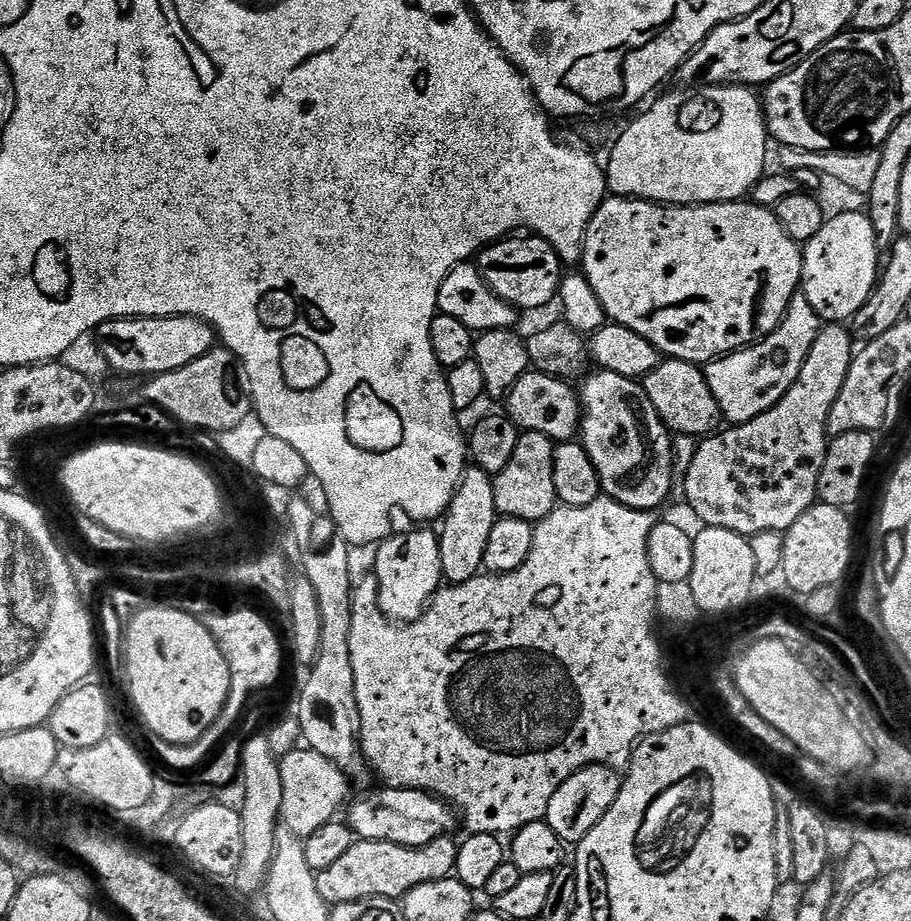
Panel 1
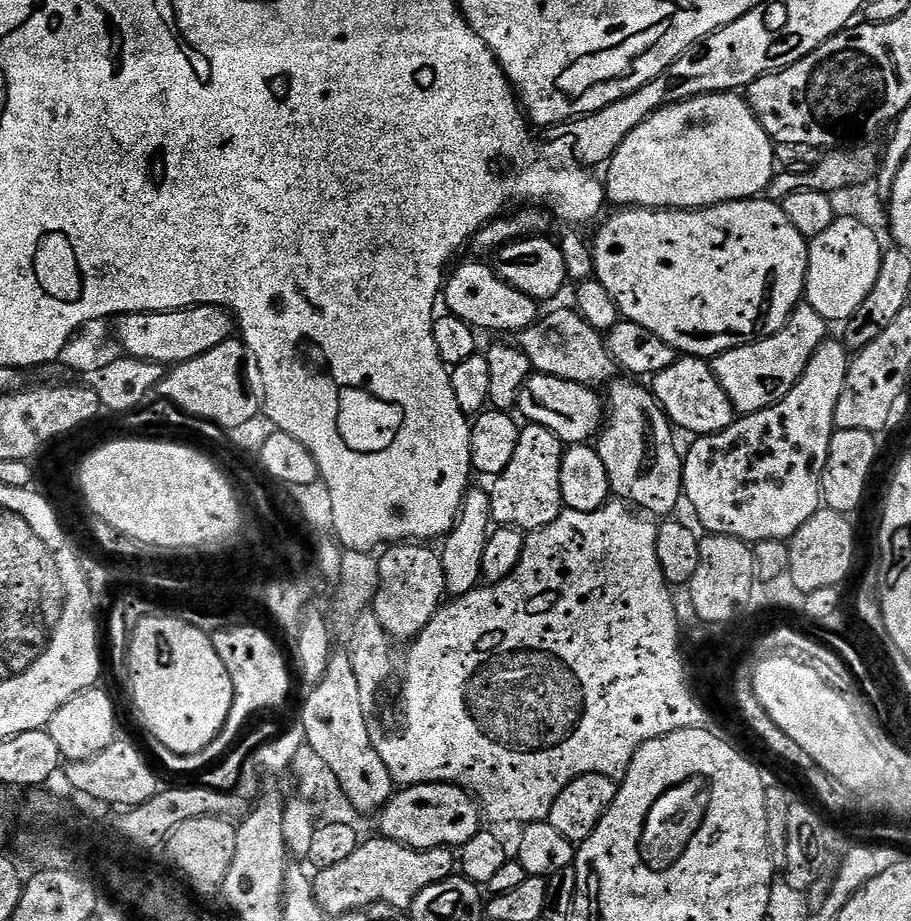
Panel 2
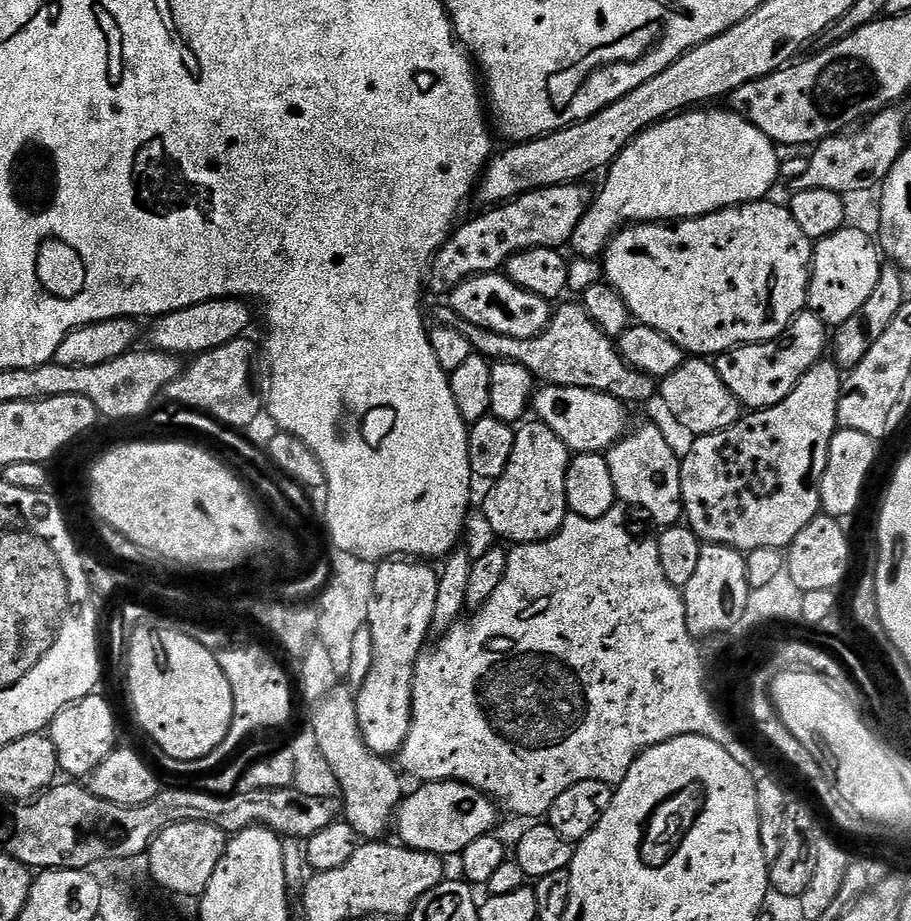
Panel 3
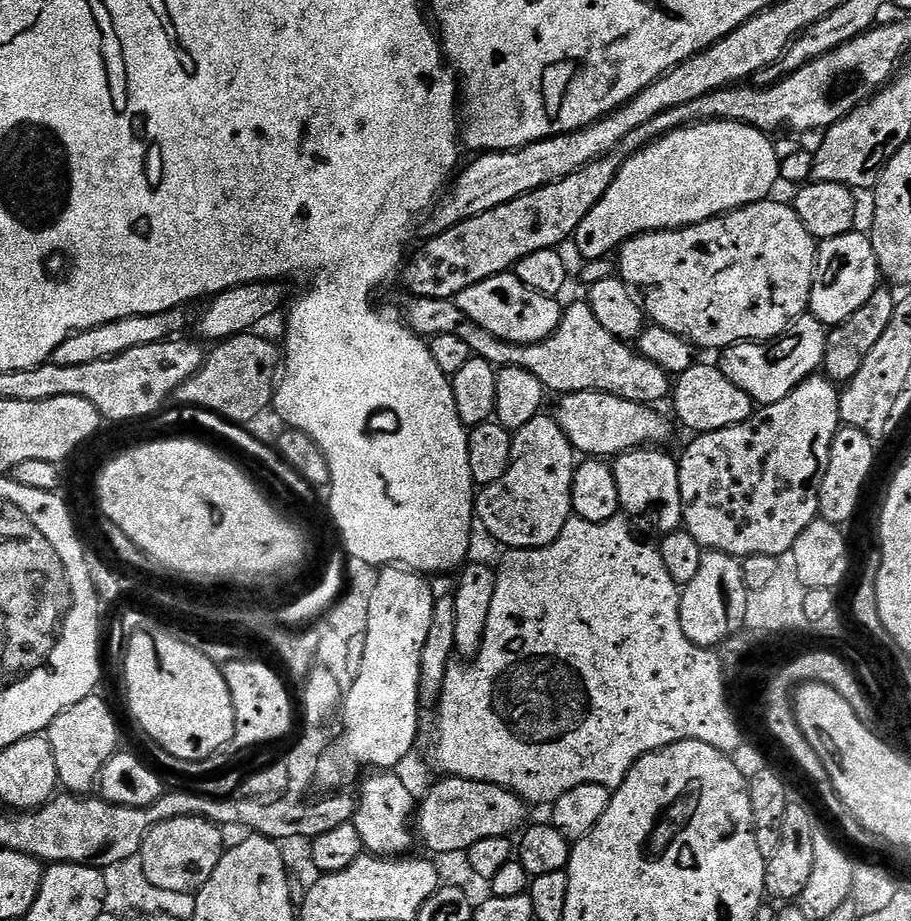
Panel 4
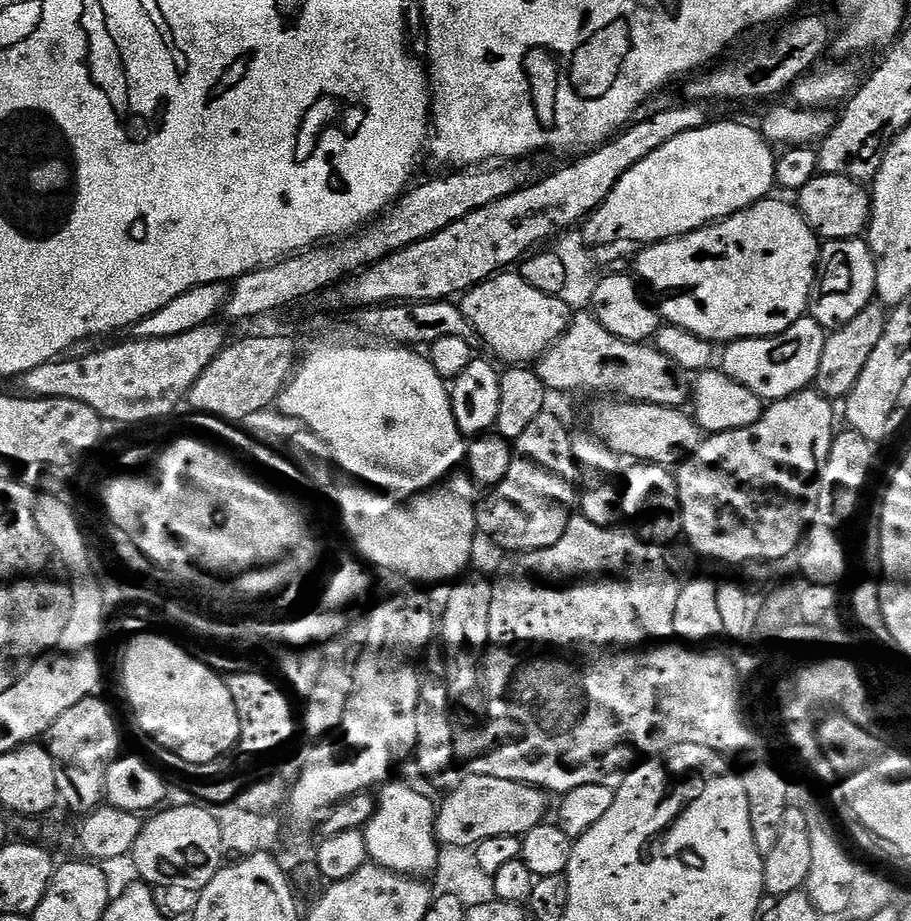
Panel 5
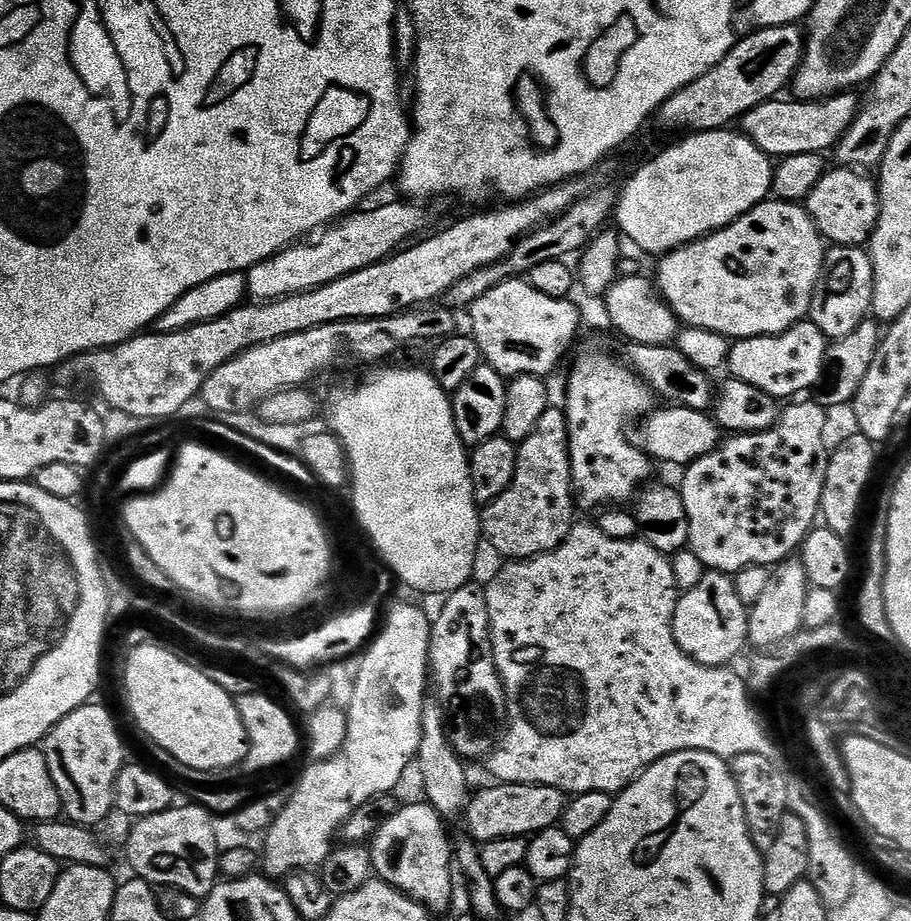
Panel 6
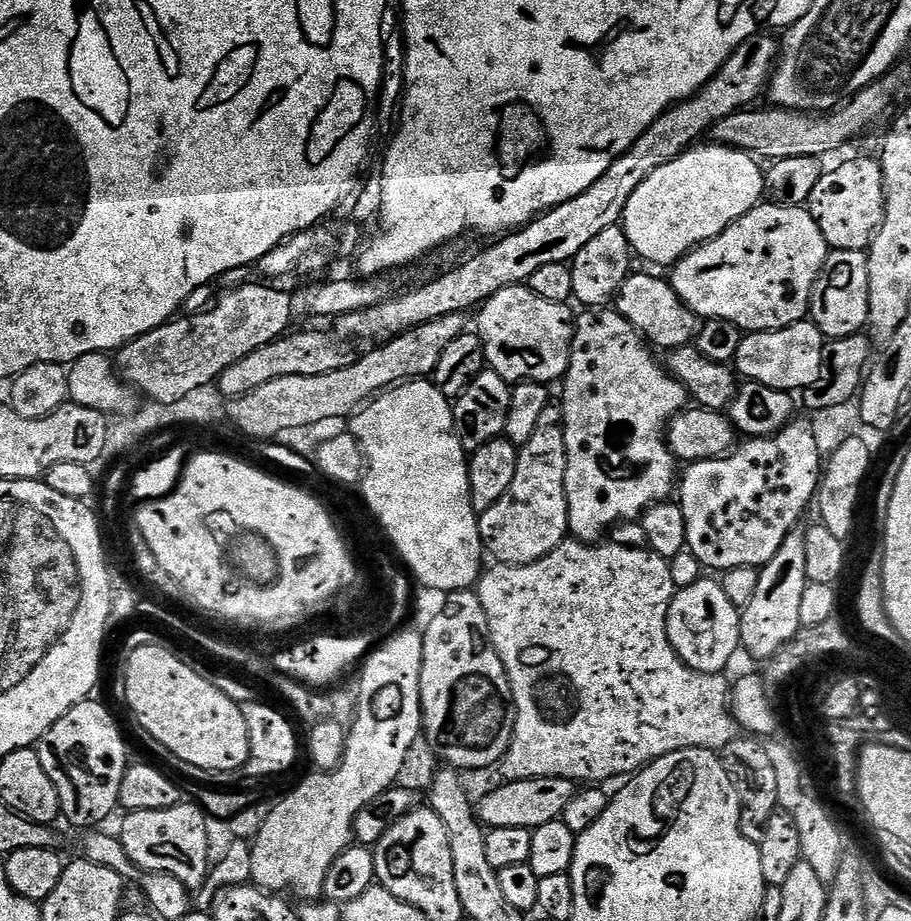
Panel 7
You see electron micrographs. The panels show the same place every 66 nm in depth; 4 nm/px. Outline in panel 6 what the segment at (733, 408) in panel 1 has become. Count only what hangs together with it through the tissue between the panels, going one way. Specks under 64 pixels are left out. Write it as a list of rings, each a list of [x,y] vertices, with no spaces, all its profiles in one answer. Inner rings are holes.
[[[801,322],[785,332],[780,332],[777,336],[751,336],[745,340],[735,341],[728,355],[726,368],[727,371],[732,371],[729,373],[735,379],[746,382],[750,386],[758,386],[758,390],[766,390],[766,394],[777,398],[783,398],[783,396],[796,398],[804,394],[799,392],[804,392],[807,388],[808,391],[815,389],[818,378],[822,374],[822,362],[826,358],[829,343],[828,337],[822,334],[822,330],[818,330],[818,326],[810,322]]]

